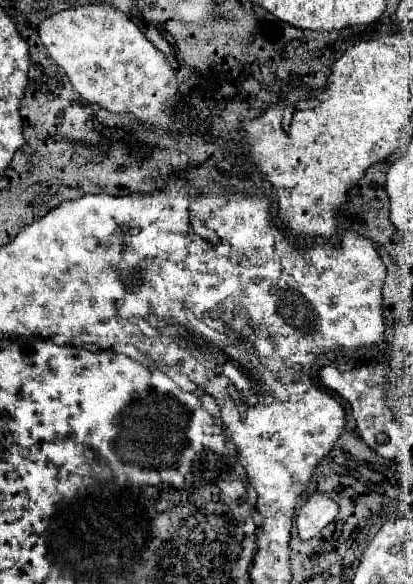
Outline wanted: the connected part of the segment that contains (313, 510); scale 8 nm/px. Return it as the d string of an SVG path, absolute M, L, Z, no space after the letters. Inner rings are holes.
M312 493L296 515L300 539L312 539L338 515L338 505L326 493Z

